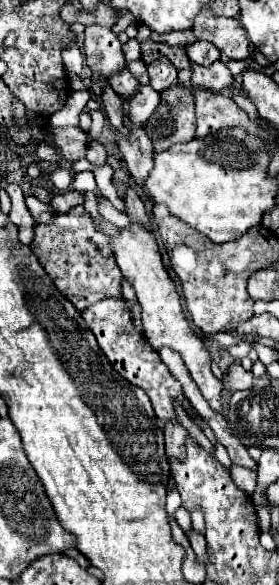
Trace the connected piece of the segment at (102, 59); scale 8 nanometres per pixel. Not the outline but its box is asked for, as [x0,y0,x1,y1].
[85,25,125,93]

